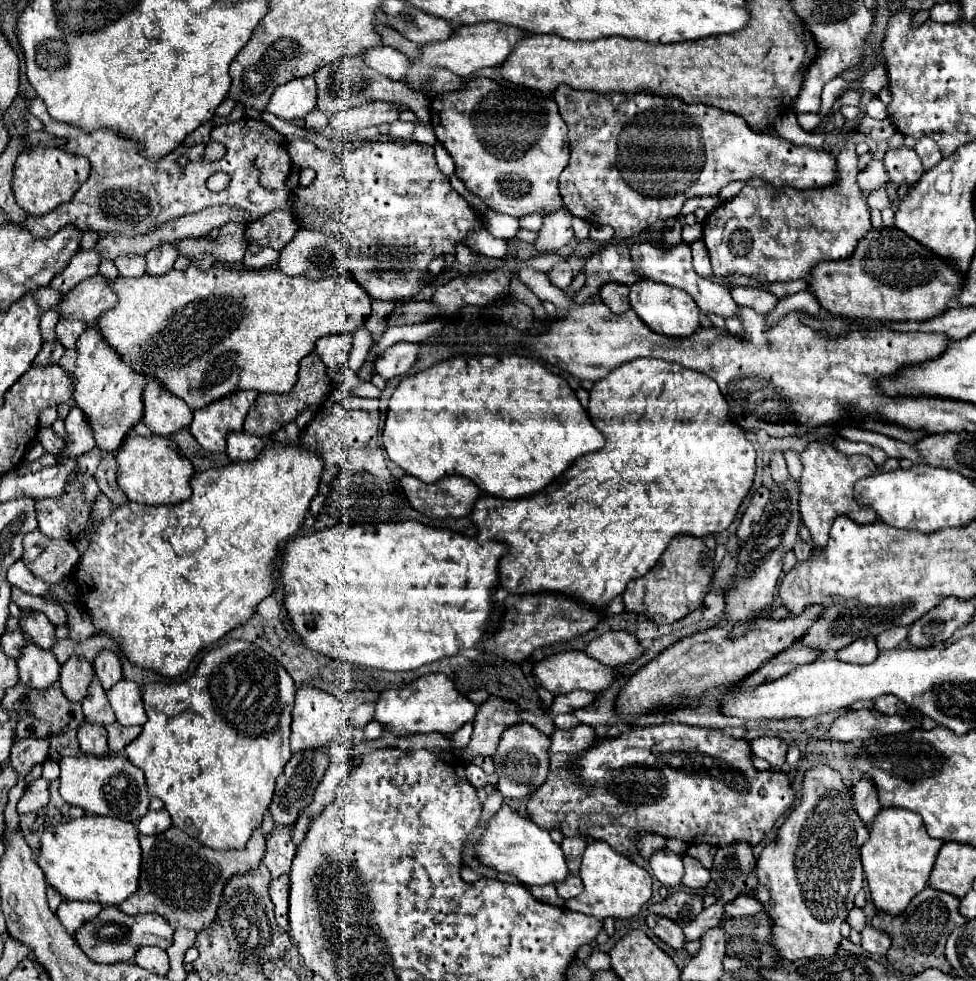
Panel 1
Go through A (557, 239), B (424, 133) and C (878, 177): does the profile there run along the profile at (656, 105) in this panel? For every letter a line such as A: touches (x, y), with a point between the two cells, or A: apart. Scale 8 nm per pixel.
A: touches (569, 211)
B: apart
C: apart

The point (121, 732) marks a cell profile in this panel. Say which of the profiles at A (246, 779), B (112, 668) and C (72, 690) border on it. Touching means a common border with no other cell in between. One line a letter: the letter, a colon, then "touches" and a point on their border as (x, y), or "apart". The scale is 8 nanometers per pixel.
A: touches (133, 739)
B: apart
C: apart

